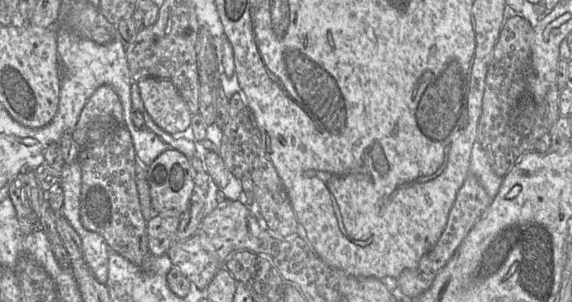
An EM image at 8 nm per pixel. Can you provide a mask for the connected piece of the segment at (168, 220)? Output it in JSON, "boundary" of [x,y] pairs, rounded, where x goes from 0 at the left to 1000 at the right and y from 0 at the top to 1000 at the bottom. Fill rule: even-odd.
{"boundary":[[[290,695],[257,732],[259,821],[269,851],[292,841],[318,712],[309,695]]]}

